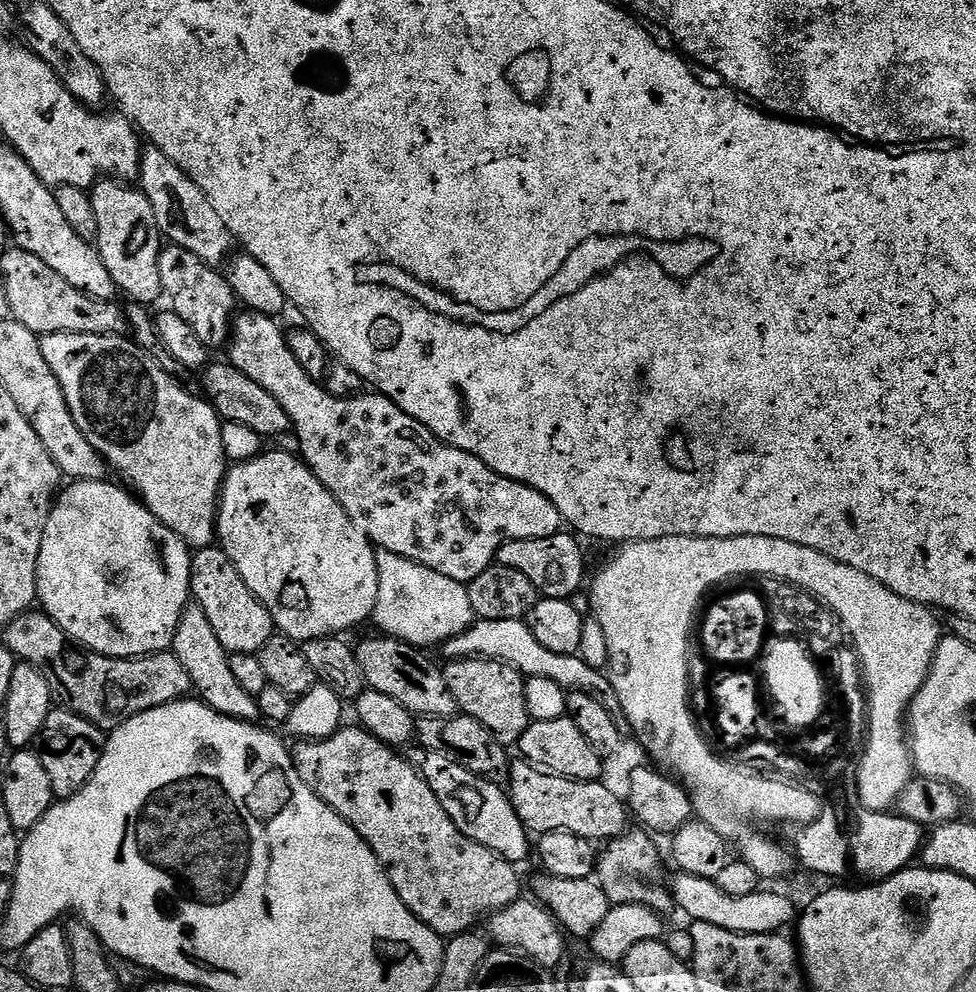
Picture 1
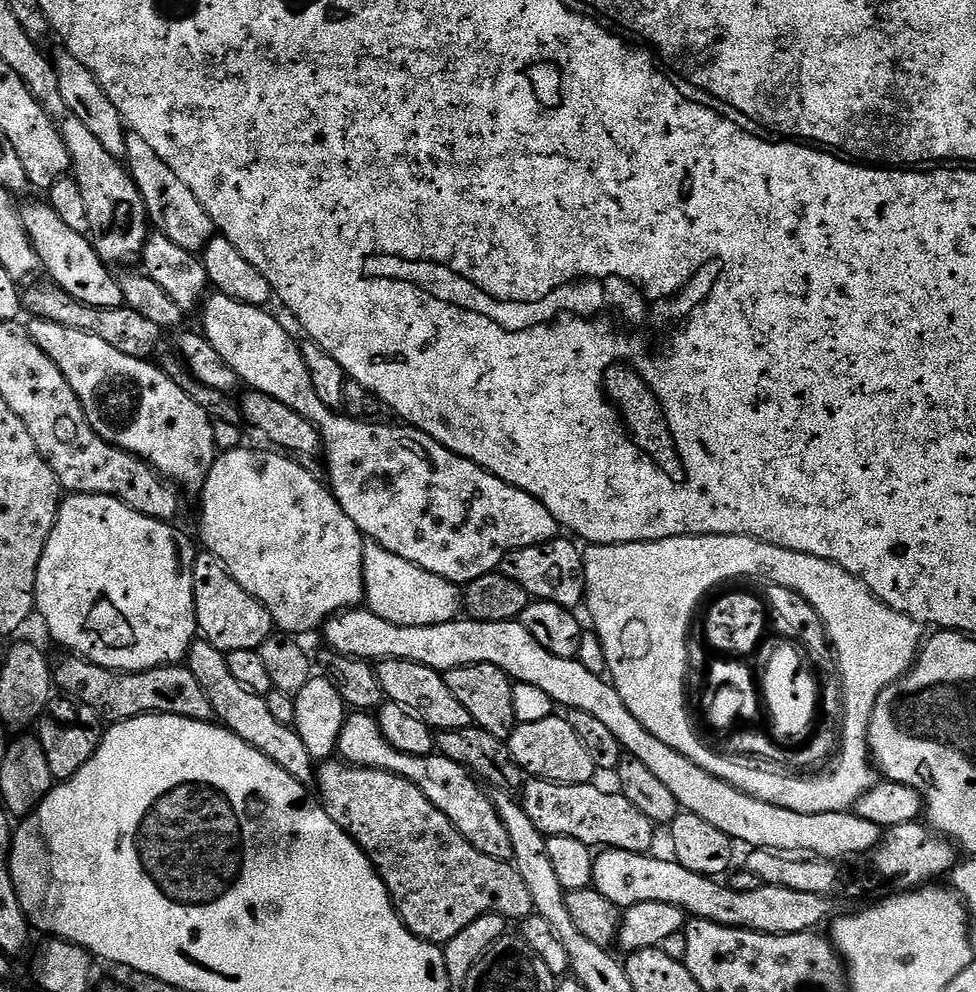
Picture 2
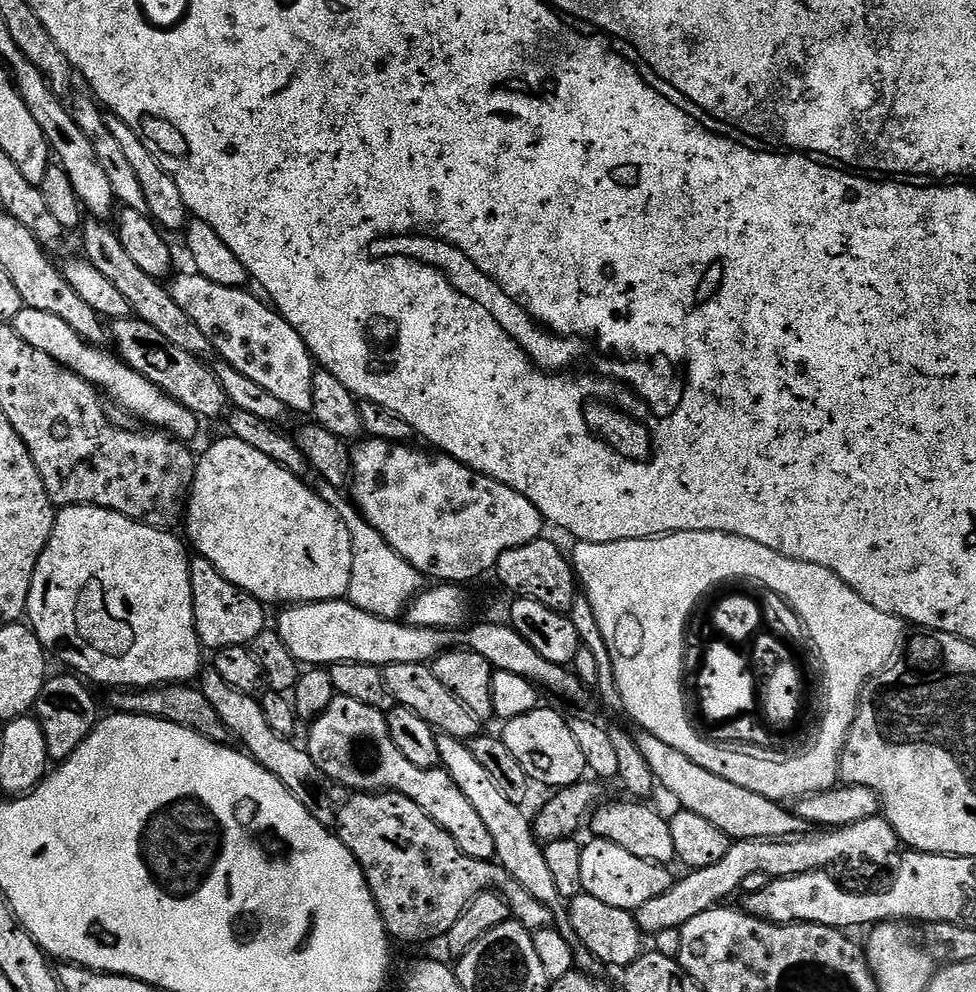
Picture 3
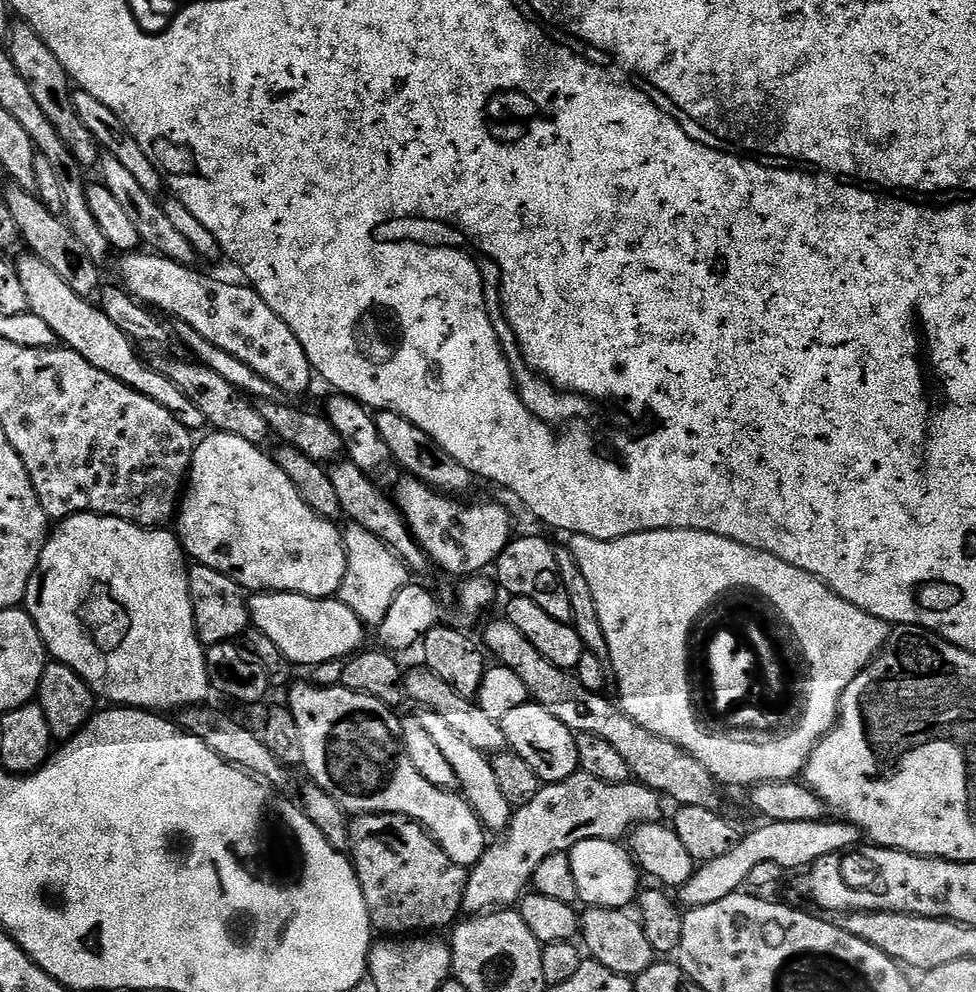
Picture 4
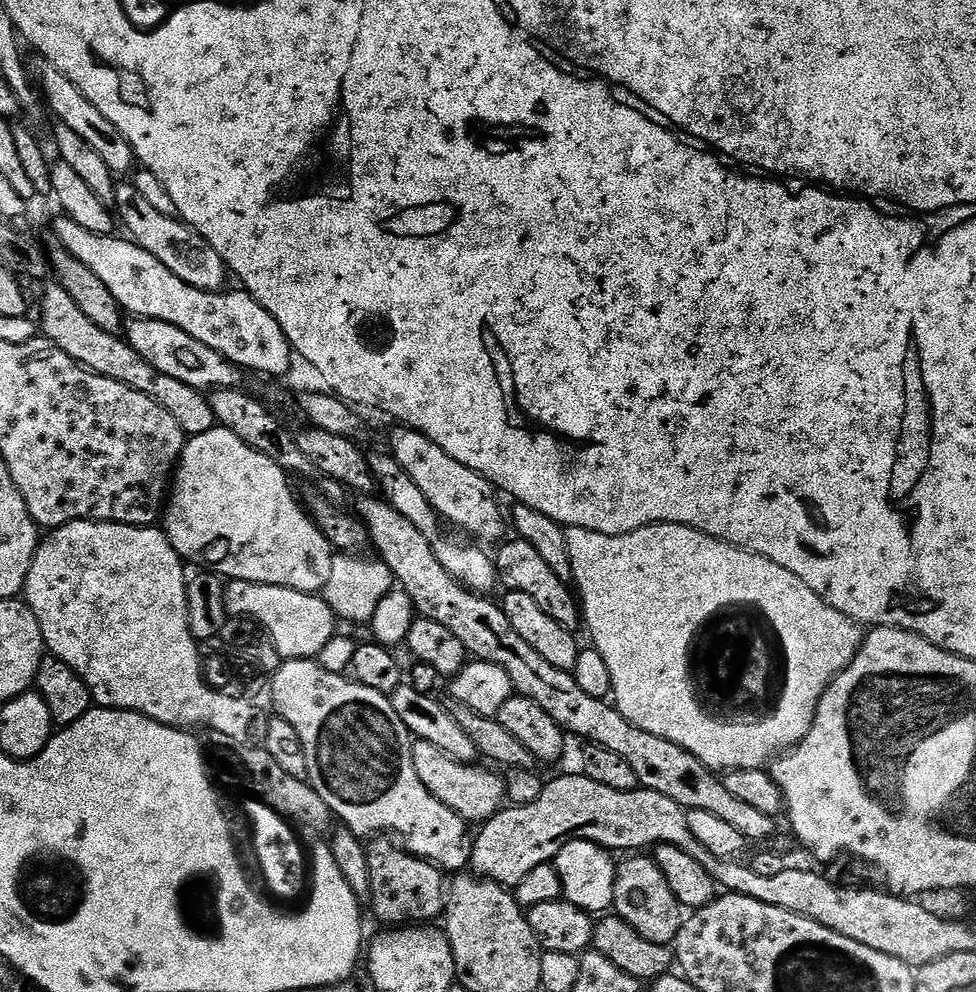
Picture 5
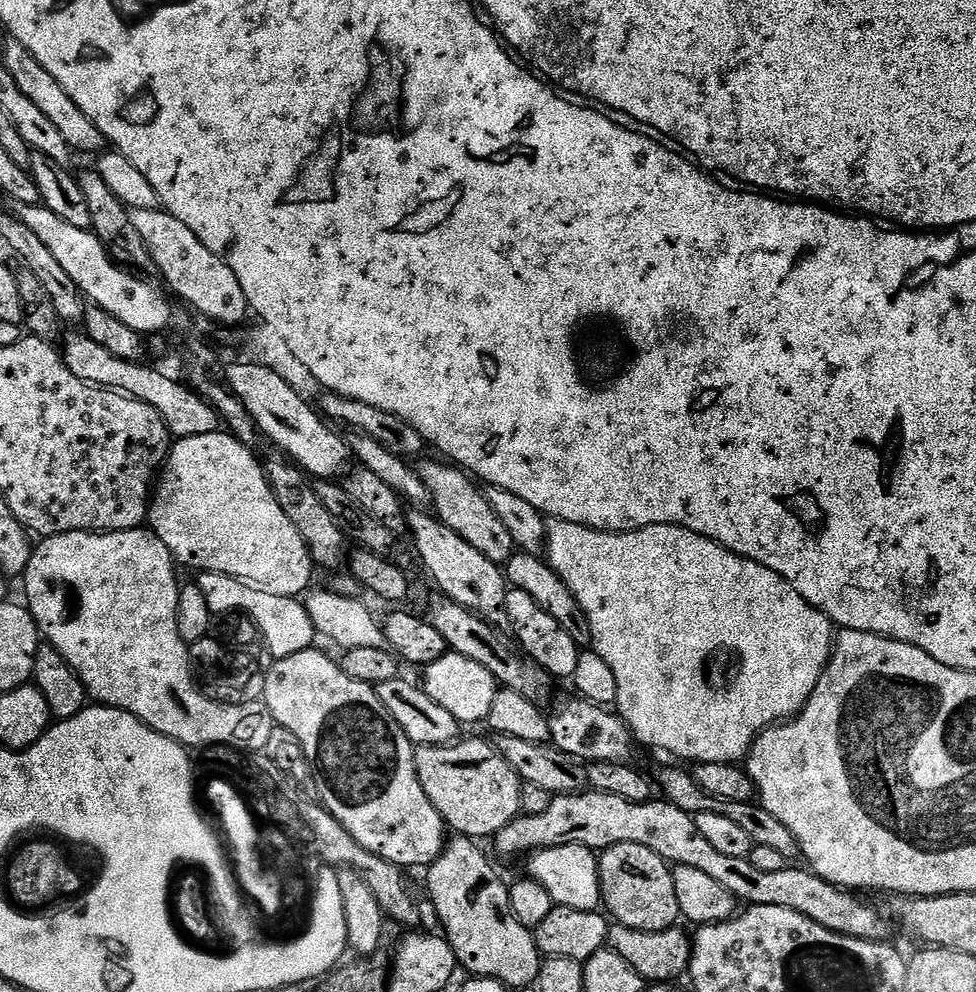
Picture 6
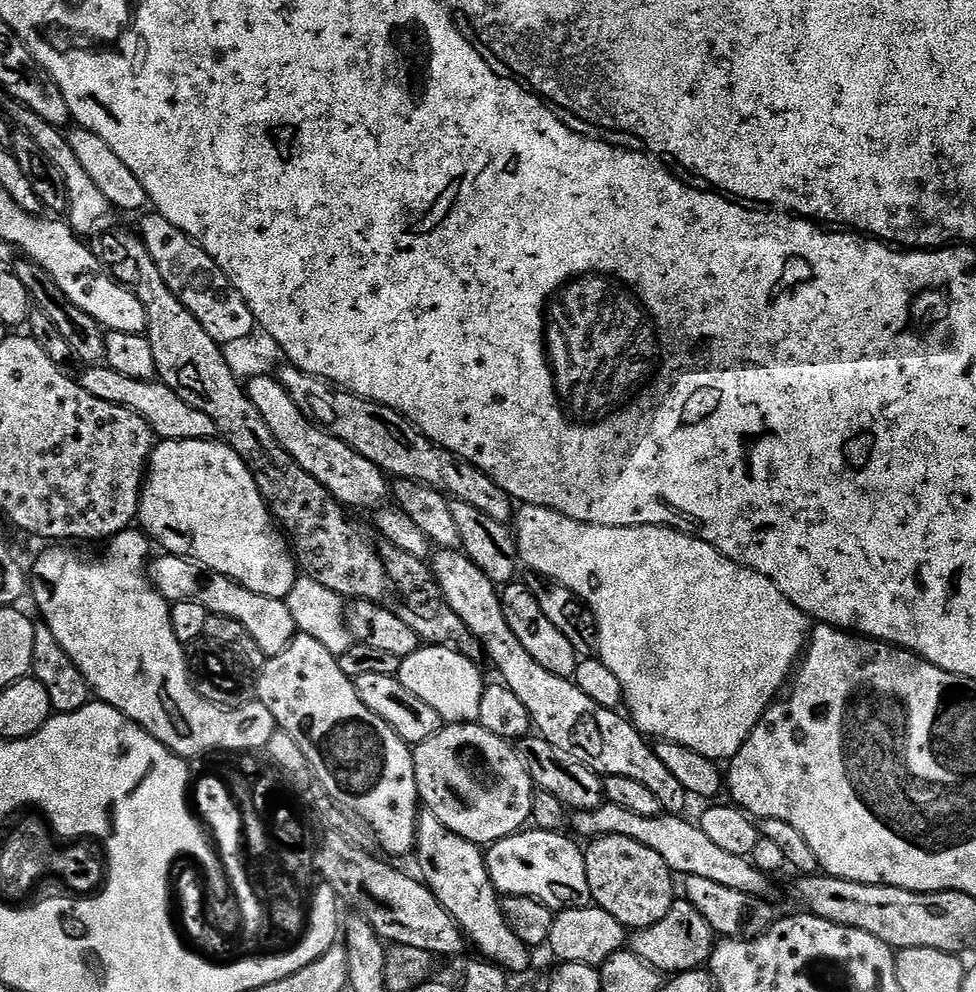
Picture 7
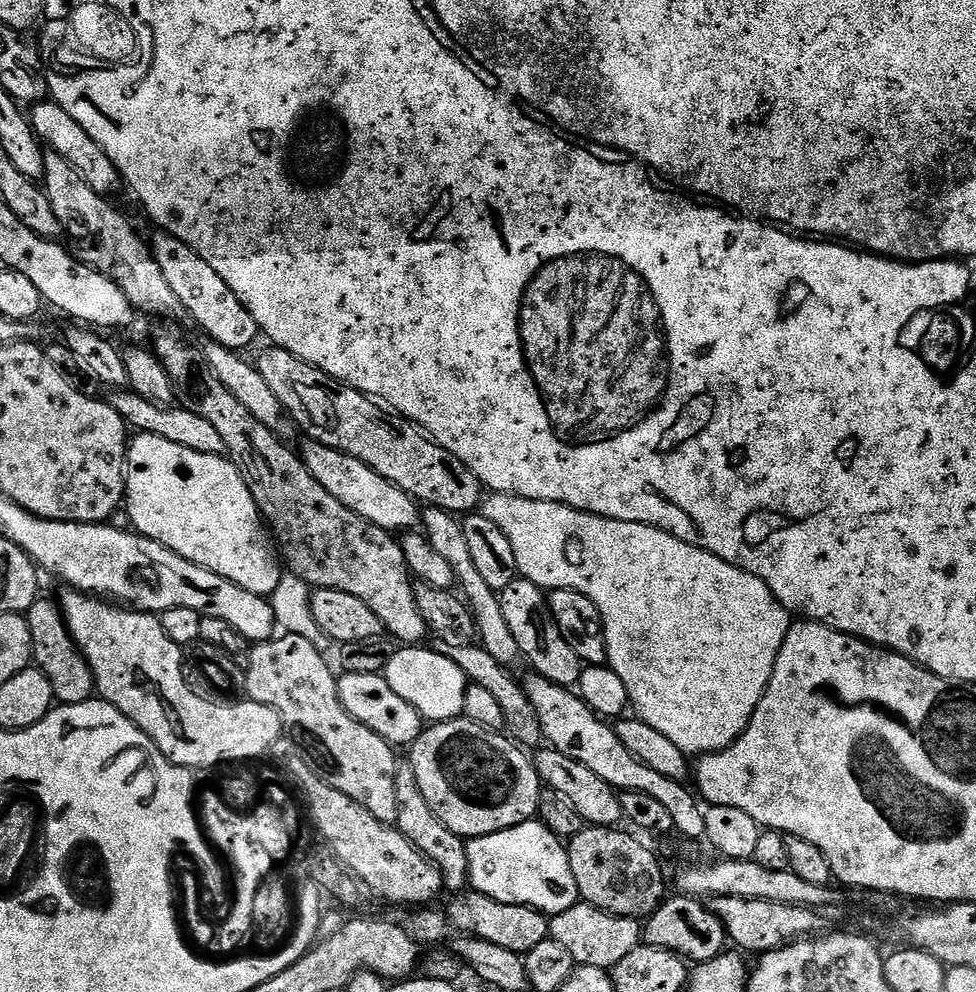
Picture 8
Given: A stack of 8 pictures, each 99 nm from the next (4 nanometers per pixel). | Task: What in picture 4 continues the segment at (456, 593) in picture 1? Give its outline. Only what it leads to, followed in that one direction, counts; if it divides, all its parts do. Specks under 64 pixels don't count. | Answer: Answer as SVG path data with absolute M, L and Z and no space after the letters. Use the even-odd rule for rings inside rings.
M348 522L342 528L346 550L346 578L342 578L338 598L366 626L379 626L398 592L410 583L410 570L370 530ZM346 525L346 526L345 526ZM409 576L409 577L408 577Z

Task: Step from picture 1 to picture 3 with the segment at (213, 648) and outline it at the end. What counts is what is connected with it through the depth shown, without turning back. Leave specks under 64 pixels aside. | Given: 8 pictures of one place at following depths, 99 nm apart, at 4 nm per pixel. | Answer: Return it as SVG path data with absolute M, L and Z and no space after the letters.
M215 670L201 671L198 677L198 687L202 694L206 694L206 702L214 706L218 718L222 718L229 733L241 740L239 743L243 751L263 768L270 770L270 774L274 774L274 778L278 778L278 782L282 782L282 786L286 786L286 790L294 794L294 798L302 802L306 810L310 810L312 817L318 818L319 824L335 825L337 805L335 803L332 805L332 800L328 797L329 785L325 777L321 776L314 758L310 758L307 747L300 745L299 748L295 744L295 739L276 734L273 727L267 724L263 703L255 696L247 696L234 690L234 686L230 686L223 680L222 674L218 674Z

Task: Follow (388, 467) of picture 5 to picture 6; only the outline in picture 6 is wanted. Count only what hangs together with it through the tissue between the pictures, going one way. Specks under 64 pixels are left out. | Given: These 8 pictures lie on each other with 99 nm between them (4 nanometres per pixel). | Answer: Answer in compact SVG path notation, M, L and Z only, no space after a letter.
M412 510L407 513L407 531L412 532L412 544L416 547L416 556L420 559L421 566L436 583L435 591L447 600L458 602L458 606L487 620L489 624L503 625L506 594L510 587L503 567L490 562L486 554L474 550L474 546L470 546L466 538L458 538L458 534L454 534L454 530L450 530L450 526L446 526L435 515L427 516L424 512L427 511Z

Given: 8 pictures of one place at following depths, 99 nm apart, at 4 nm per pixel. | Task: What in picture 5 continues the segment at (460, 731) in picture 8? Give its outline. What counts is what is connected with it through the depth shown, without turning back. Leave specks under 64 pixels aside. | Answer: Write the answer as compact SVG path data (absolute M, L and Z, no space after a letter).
M418 739L412 741L412 757L414 770L418 770L418 778L422 778L422 786L426 786L426 790L430 790L430 794L434 794L438 802L450 806L454 814L458 814L466 821L489 820L505 803L503 779L484 768L476 768L475 763L464 764L438 750L438 746L430 746L430 742Z

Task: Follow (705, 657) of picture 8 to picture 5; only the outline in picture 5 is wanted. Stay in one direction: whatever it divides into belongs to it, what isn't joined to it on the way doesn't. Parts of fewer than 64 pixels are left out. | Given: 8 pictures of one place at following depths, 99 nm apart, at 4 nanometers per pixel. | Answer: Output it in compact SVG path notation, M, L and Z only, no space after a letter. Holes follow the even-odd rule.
M651 524L642 530L634 530L630 534L622 534L621 536L607 536L597 532L587 532L581 528L570 528L565 531L564 537L566 538L566 550L570 554L570 562L572 563L572 584L578 593L579 603L582 605L582 620L586 628L588 624L588 632L592 635L591 647L596 648L598 654L602 654L602 659L606 661L606 667L610 669L611 699L614 701L614 707L631 724L638 726L638 730L646 730L646 734L658 734L662 738L674 742L674 746L682 746L682 750L694 754L694 758L698 758L698 762L702 762L717 774L733 772L734 770L764 768L777 754L783 753L789 748L795 748L797 742L810 730L810 726L816 717L818 702L824 691L828 689L828 683L856 657L860 643L865 638L861 625L857 624L855 620L851 620L846 614L834 610L834 606L830 606L822 598L818 598L818 594L814 594L814 590L810 590L810 586L806 586L806 582L802 582L802 578L794 578L794 574L790 574L790 570L778 566L778 562L770 562L770 558L762 558L744 548L725 544L723 540L716 540L712 536L707 536L705 532L699 532L690 526ZM739 604L745 604L748 608L757 608L768 619L768 624L772 627L773 632L771 632L771 635L774 640L774 635L776 635L777 641L775 640L775 643L778 648L778 643L780 643L780 648L784 651L784 689L781 690L780 697L776 700L776 709L773 712L766 713L761 720L752 720L749 724L739 724L736 720L715 720L714 717L707 716L700 709L700 704L696 701L695 694L692 693L692 684L688 681L688 651L692 648L692 639L695 638L696 631L704 623L707 625L713 618L719 617L723 613L720 612L723 608L736 610L739 609L736 608Z

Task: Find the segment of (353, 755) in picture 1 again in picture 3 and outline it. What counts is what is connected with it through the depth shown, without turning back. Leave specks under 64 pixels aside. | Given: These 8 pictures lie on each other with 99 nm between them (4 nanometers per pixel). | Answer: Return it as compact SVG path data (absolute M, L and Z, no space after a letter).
M362 792L349 795L349 797L344 805L342 803L339 805L334 831L346 846L346 850L350 850L350 854L354 854L354 858L362 866L364 877L380 911L382 922L393 941L401 940L404 944L424 944L427 940L438 939L439 936L440 939L447 937L448 931L452 929L454 922L458 922L458 918L462 918L462 914L468 909L470 902L474 902L474 898L478 898L478 894L491 891L499 894L507 902L511 919L517 920L522 926L526 926L529 932L534 933L543 928L553 927L551 910L542 906L542 902L538 902L538 898L532 897L526 891L526 886L521 886L503 866L496 863L495 859L479 860L478 858L470 858L470 854L462 854L458 842L454 842L454 838L450 838L450 834L446 834L446 830L442 830L442 826L438 826L438 822L434 822L434 818L430 818L430 814L426 814L426 810L422 810L422 806L418 806L418 802L410 802L410 798L406 798L397 792Z

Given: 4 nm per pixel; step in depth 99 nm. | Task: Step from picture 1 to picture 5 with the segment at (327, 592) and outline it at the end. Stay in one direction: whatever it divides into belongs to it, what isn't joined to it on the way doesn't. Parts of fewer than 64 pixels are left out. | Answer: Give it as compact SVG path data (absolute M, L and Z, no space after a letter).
M217 426L206 434L198 434L191 437L185 443L184 453L180 456L180 462L176 465L175 473L170 481L166 507L162 512L162 531L168 536L168 541L174 546L174 550L178 553L181 560L189 565L197 564L197 569L207 570L225 581L258 582L266 586L282 586L290 590L298 590L299 592L319 593L330 578L330 566L332 565L334 549L323 536L322 530L312 520L309 513L303 507L300 509L300 504L296 501L296 496L292 493L292 488L288 483L290 483L288 473L284 472L274 462L270 462L270 458L266 458L266 454L258 454L258 450L246 446L242 442L242 438L238 438L238 434Z

